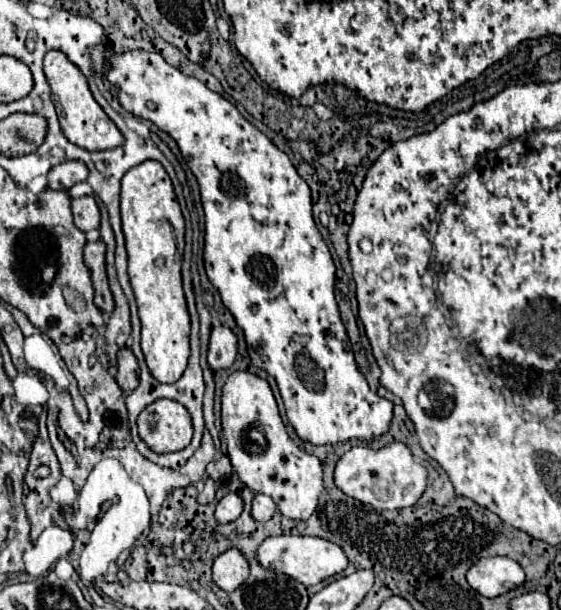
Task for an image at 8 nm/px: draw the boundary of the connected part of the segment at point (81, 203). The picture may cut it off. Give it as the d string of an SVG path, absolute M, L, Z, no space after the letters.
M94 197L72 199L72 215L74 215L74 225L84 233L100 225L100 211Z

